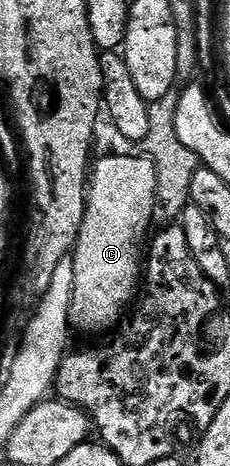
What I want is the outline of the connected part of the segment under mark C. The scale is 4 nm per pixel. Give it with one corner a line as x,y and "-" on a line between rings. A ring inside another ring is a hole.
105,155
92,164
85,192
83,225
71,252
74,289
69,326
74,332
82,331
85,335
112,332
122,322
121,314
128,309
133,294
139,291
143,279
143,252
159,204
153,160
138,155

